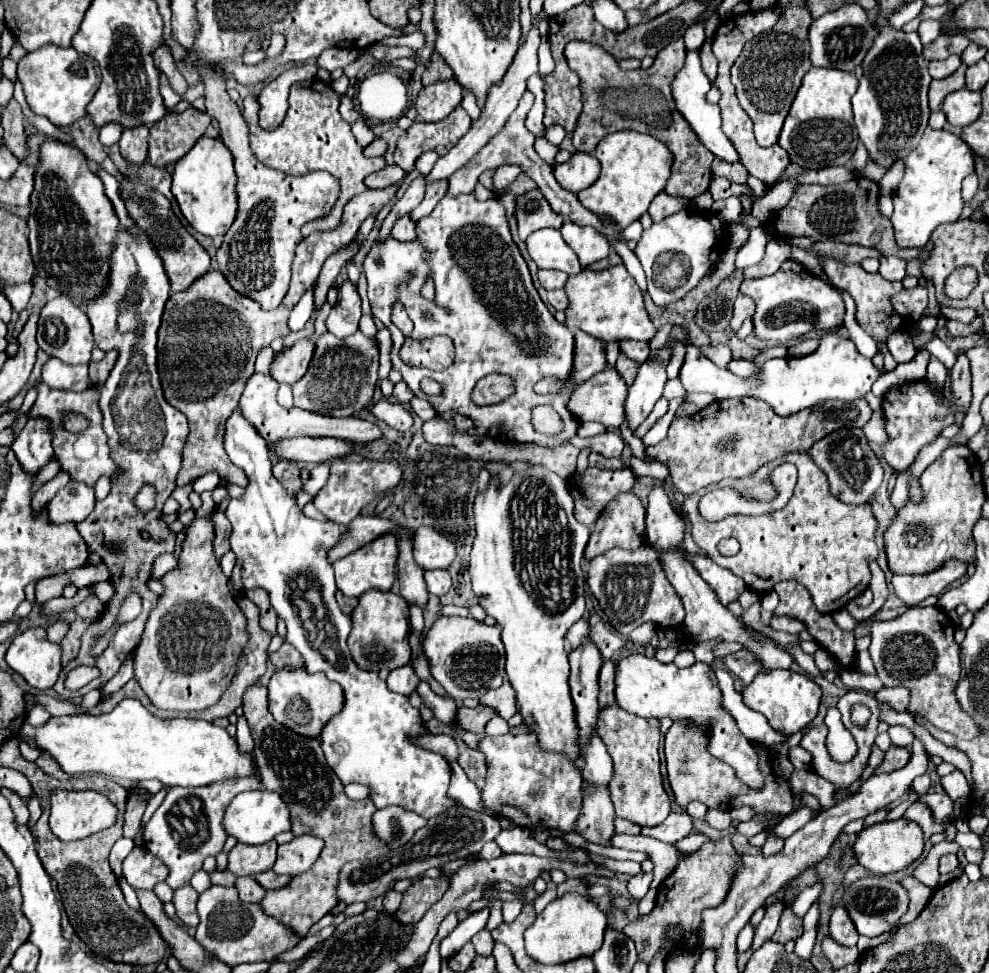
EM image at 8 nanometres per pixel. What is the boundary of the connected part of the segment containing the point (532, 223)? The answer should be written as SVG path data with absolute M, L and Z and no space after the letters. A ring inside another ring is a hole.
M539 189L529 191L517 199L517 221L519 221L519 237L525 241L533 231L543 227L559 229L563 225L563 217L555 213L547 199L541 195Z

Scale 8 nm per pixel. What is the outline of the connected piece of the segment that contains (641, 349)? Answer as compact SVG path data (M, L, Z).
M621 341L621 343L619 343L619 349L621 349L627 357L635 359L637 363L647 361L647 357L649 357L649 343L645 343L645 341Z

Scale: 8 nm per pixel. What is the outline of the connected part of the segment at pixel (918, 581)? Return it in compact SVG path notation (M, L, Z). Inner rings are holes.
M949 559L943 567L923 573L923 575L895 575L893 587L899 599L903 599L909 607L923 601L929 595L939 595L947 585L967 573L967 563L959 559Z

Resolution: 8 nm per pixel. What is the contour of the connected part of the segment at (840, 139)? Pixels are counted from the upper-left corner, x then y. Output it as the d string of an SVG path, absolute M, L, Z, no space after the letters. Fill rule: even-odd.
M811 67L793 99L785 119L779 145L789 153L791 163L805 169L823 169L829 165L847 165L857 147L857 129L853 123L851 97L857 91L857 77L839 69Z

